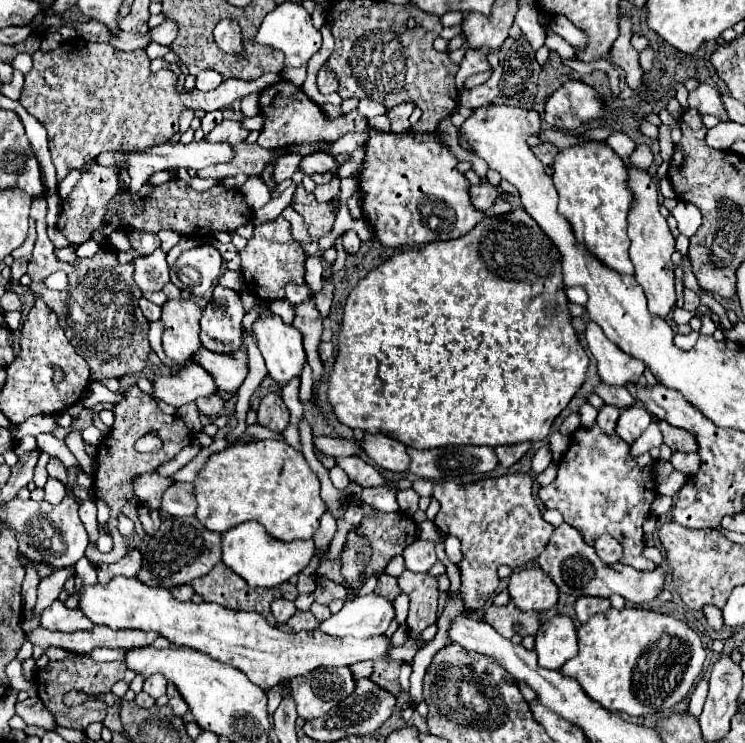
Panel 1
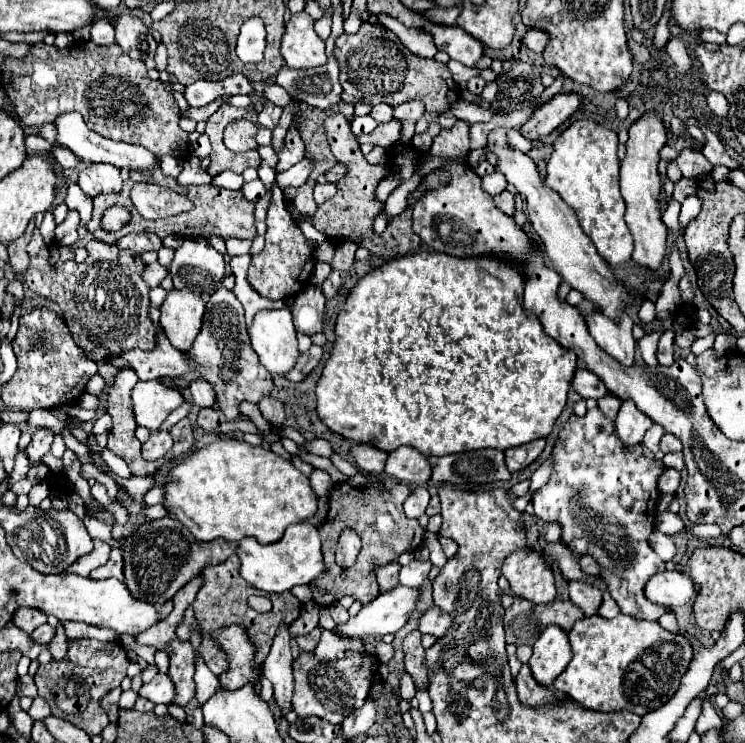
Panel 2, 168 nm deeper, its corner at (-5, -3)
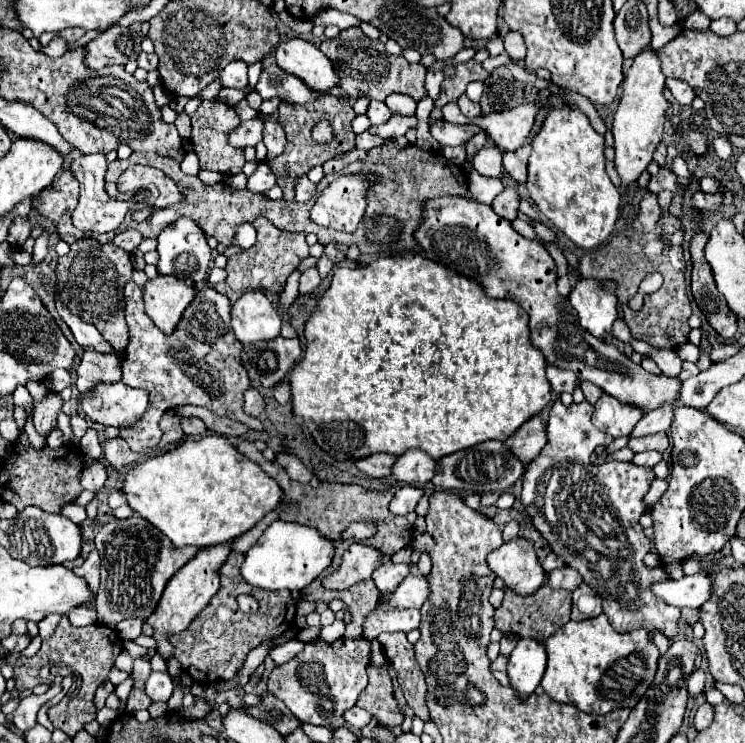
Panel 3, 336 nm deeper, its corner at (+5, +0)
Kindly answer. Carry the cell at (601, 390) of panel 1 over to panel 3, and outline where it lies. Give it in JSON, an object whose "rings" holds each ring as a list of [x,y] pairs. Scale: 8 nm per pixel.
{"rings":[[[553,365],[547,367],[547,379],[555,393],[573,393],[579,383],[579,379],[577,379],[577,375],[573,375],[573,371],[565,371],[565,369],[559,369]]]}

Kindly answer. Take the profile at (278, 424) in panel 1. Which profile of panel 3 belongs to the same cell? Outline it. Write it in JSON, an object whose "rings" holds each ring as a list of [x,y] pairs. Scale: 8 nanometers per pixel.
{"rings":[[[247,389],[245,391],[245,413],[251,417],[259,417],[261,411],[265,409],[265,401],[263,395],[257,389]]]}

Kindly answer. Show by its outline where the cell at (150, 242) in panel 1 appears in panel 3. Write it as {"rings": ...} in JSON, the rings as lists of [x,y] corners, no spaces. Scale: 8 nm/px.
{"rings":[[[125,229],[125,231],[121,231],[121,233],[115,235],[113,243],[115,243],[117,247],[125,249],[127,253],[131,253],[131,251],[141,243],[141,239],[143,239],[143,237],[141,237],[139,231],[135,231],[135,229]]]}

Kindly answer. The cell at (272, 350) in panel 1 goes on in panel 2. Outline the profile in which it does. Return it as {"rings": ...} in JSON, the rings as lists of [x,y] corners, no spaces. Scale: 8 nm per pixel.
{"rings":[[[289,306],[279,310],[261,310],[249,326],[251,348],[271,374],[285,374],[299,356],[297,334]]]}

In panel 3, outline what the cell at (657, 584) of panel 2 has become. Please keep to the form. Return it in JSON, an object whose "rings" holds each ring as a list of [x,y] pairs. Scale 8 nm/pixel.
{"rings":[[[701,571],[697,575],[683,577],[679,581],[665,579],[665,581],[653,583],[651,591],[669,605],[697,609],[709,599],[711,581],[709,581],[709,575],[705,575],[705,571]]]}

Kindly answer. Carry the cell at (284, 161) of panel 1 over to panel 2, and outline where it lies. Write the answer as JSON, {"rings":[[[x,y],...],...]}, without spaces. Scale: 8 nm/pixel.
{"rings":[[[291,126],[287,130],[283,148],[279,150],[279,164],[277,164],[277,172],[289,170],[293,164],[297,164],[299,160],[305,158],[305,146],[303,140],[299,138],[299,130],[295,130],[295,126]]]}

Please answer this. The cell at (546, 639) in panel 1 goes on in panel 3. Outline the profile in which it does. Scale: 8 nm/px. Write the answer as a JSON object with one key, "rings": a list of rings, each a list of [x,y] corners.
{"rings":[[[519,639],[509,657],[509,679],[511,687],[519,691],[521,697],[531,695],[543,679],[547,663],[547,651],[541,641]]]}

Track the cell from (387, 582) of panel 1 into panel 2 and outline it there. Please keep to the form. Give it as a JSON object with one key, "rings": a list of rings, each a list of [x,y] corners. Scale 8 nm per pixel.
{"rings":[[[395,560],[395,562],[383,564],[383,566],[379,566],[379,568],[375,570],[375,578],[377,578],[377,584],[379,584],[381,592],[387,592],[387,590],[391,590],[393,586],[399,584],[399,578],[397,578],[399,568],[401,568],[401,566],[399,566],[399,562]]]}

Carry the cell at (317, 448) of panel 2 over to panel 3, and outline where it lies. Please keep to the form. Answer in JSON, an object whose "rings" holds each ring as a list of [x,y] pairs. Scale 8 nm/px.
{"rings":[[[129,281],[125,283],[125,319],[129,325],[129,345],[125,349],[125,361],[121,363],[121,381],[129,387],[147,389],[151,395],[149,411],[133,427],[121,429],[121,437],[135,453],[155,449],[161,441],[159,419],[163,411],[173,407],[171,395],[185,395],[183,405],[201,405],[253,431],[265,431],[265,425],[257,417],[245,415],[243,411],[243,393],[253,387],[253,381],[245,367],[241,367],[241,343],[233,335],[229,297],[217,293],[213,287],[205,287],[195,295],[175,333],[169,337],[147,317],[141,287]]]}

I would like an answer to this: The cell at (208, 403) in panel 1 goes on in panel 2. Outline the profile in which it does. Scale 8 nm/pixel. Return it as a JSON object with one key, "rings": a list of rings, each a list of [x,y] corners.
{"rings":[[[201,408],[197,416],[197,424],[205,432],[215,432],[219,428],[219,412],[215,408]]]}

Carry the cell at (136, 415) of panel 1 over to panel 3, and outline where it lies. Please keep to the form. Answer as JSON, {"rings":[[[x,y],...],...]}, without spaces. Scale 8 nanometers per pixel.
{"rings":[[[85,349],[77,367],[77,389],[89,391],[97,383],[121,381],[121,361],[115,355],[103,355],[93,349]]]}

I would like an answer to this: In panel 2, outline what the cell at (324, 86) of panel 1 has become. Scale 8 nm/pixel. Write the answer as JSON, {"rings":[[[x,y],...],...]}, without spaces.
{"rings":[[[327,50],[327,64],[321,68],[309,70],[283,70],[275,76],[275,84],[279,84],[293,100],[305,102],[313,108],[327,110],[341,102],[341,84],[339,84],[339,66],[335,62],[333,50]]]}

